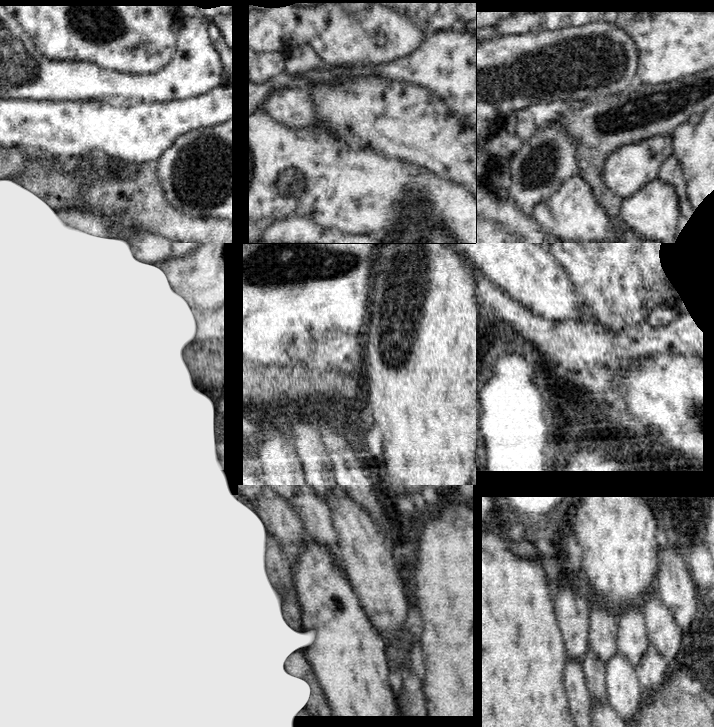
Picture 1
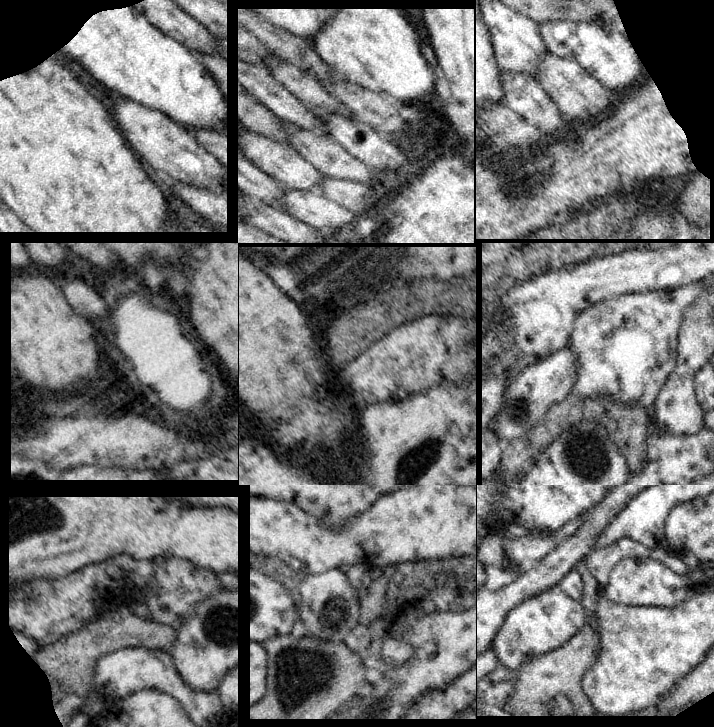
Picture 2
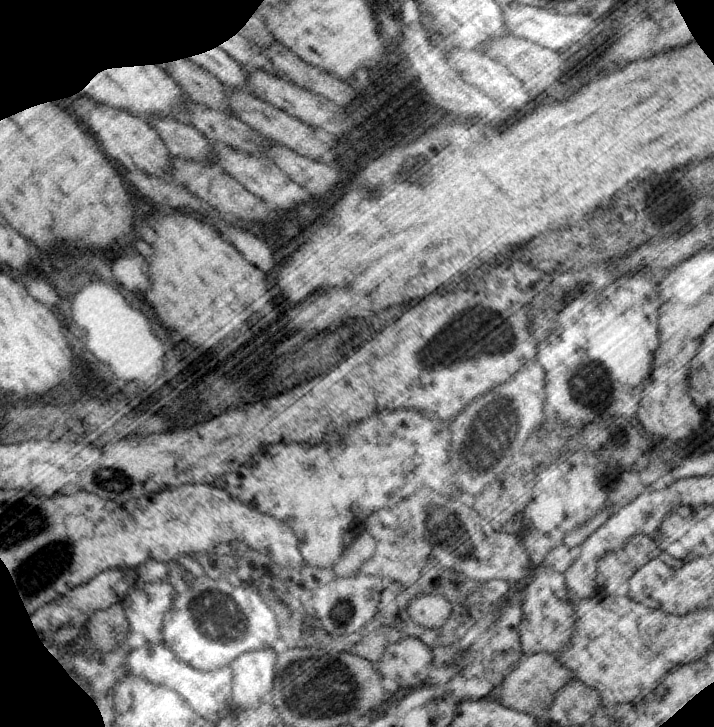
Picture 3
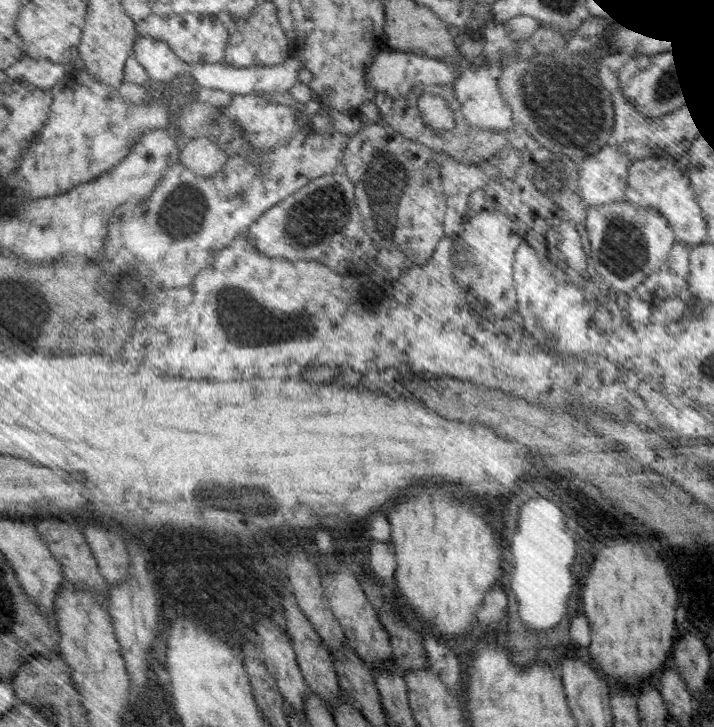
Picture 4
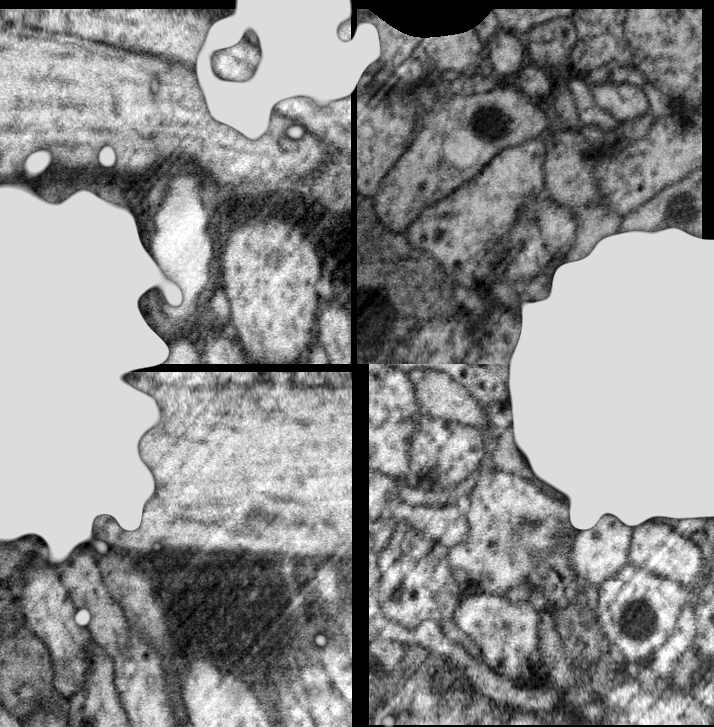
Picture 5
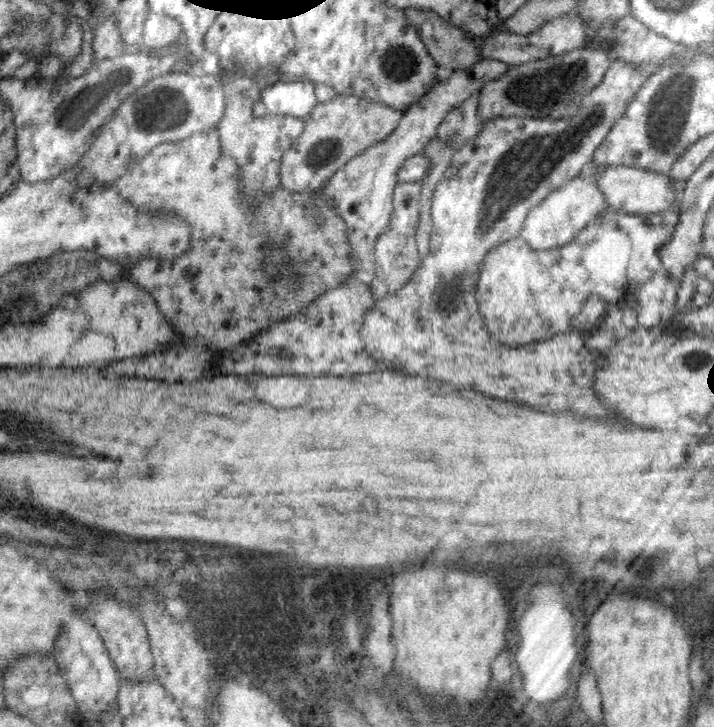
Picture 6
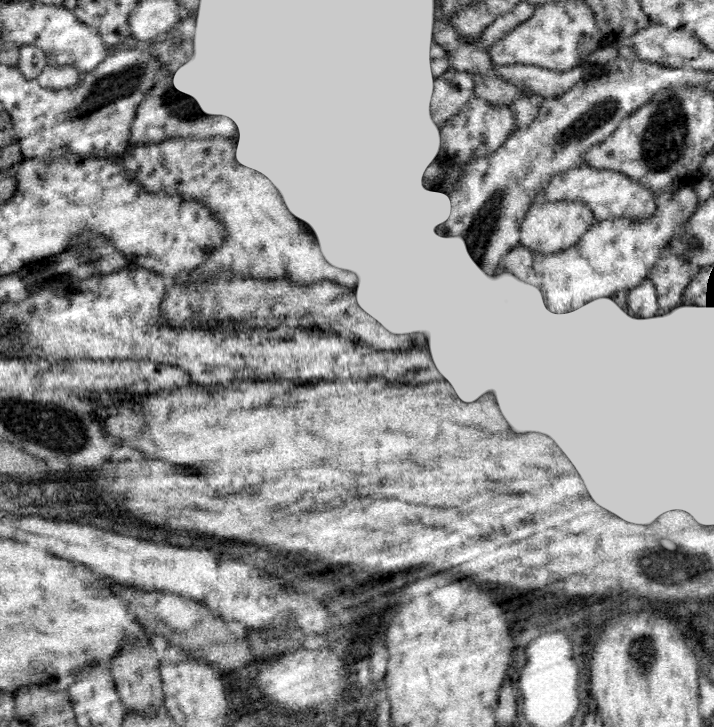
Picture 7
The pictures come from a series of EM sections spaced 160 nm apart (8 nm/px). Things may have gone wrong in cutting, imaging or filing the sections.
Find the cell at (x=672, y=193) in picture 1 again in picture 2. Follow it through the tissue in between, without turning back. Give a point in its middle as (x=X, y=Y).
(x=229, y=628)

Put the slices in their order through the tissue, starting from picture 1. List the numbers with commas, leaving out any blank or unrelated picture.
1, 2, 3, 4, 5, 6, 7

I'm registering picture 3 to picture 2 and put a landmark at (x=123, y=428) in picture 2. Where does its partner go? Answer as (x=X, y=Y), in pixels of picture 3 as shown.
(x=116, y=444)

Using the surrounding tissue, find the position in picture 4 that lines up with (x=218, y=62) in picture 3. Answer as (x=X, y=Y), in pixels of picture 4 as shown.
(x=300, y=691)

